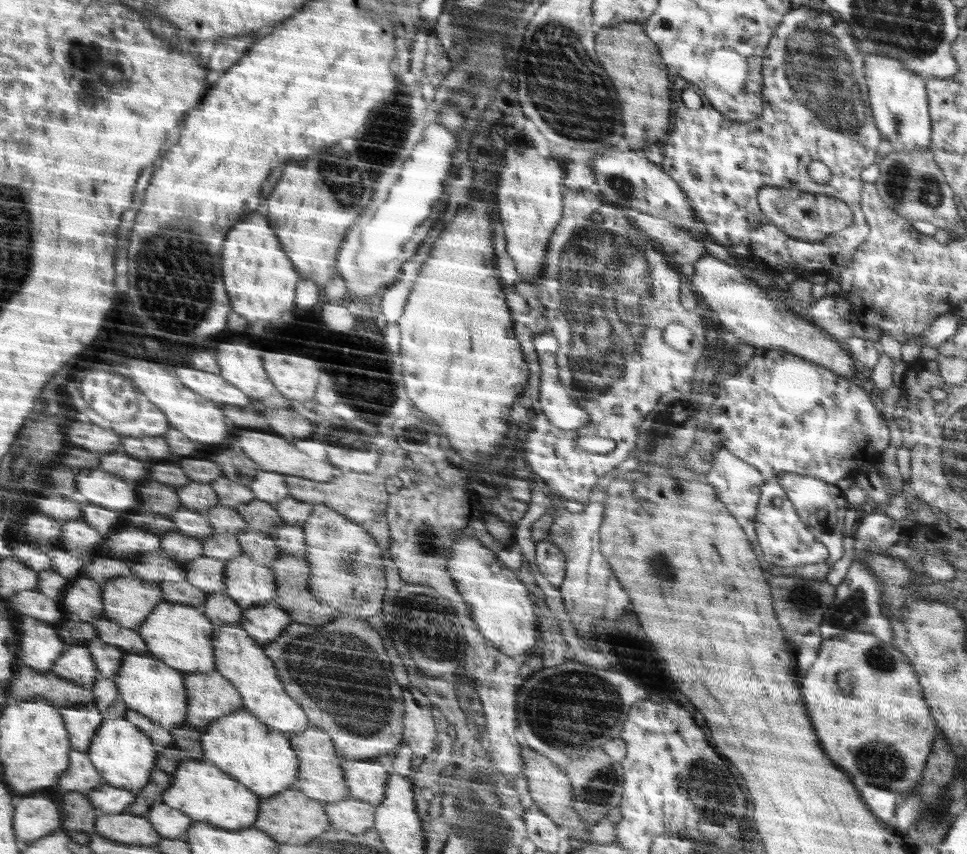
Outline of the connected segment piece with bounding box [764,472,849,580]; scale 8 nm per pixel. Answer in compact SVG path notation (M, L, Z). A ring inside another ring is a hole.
M790 472L780 474L778 476L780 485L787 492L790 501L795 505L795 510L800 516L800 520L808 525L814 535L822 544L826 544L829 556L824 562L818 564L805 564L804 566L790 566L790 568L776 568L776 566L764 566L764 572L768 572L770 576L806 576L812 580L825 580L826 575L830 572L839 558L842 557L844 546L844 515L848 510L848 500L846 500L845 492L838 485L830 484L813 476L802 476Z

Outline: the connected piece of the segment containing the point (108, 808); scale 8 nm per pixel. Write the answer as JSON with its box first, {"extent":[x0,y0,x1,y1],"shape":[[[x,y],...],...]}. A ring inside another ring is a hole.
{"extent":[88,784,138,816],"shape":[[[110,784],[91,791],[88,795],[94,801],[99,816],[126,813],[126,810],[131,808],[132,804],[136,804],[136,800],[138,800],[138,794],[130,789]]]}

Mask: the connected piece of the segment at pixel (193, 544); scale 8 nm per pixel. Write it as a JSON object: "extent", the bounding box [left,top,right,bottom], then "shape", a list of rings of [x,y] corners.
{"extent":[162,532,206,565],"shape":[[[180,532],[162,535],[162,548],[169,557],[181,565],[206,556],[206,549],[204,549],[204,543],[201,539]]]}

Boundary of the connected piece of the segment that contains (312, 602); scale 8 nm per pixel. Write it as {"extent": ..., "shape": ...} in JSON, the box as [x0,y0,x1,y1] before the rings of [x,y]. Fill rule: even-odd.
{"extent":[269,554,346,626],"shape":[[[284,554],[280,558],[276,558],[269,566],[276,574],[277,586],[277,598],[272,603],[288,612],[294,622],[321,626],[325,623],[332,623],[341,614],[346,615],[336,608],[331,608],[328,604],[323,604],[319,598],[312,596],[312,593],[309,592],[308,582],[310,582],[311,572],[310,563],[306,559]]]}

